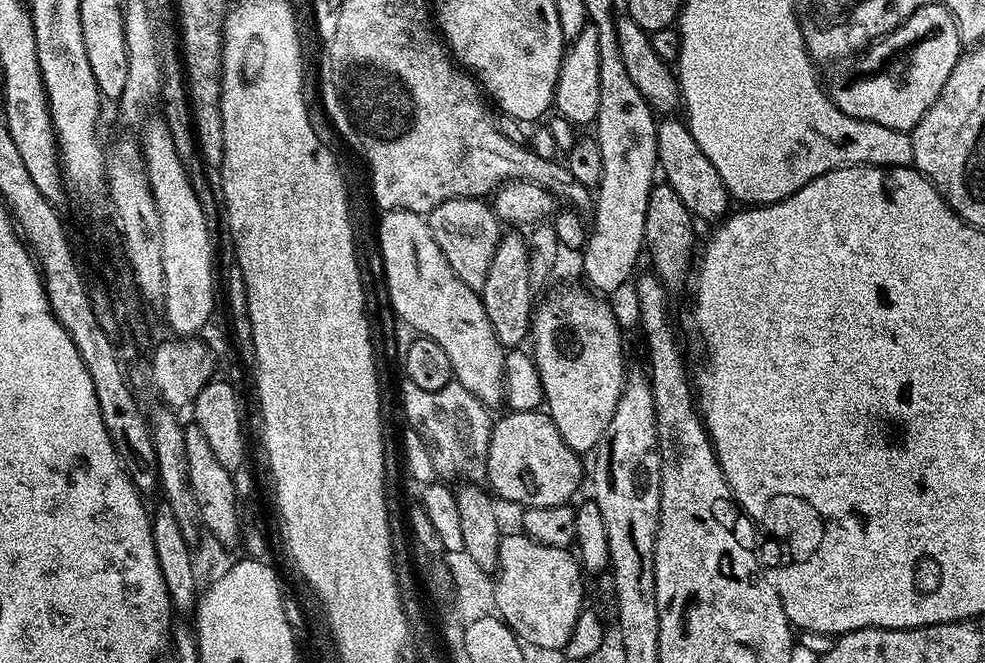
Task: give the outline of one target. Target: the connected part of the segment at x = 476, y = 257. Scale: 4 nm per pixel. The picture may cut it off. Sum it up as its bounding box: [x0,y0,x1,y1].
[426,196,502,290]

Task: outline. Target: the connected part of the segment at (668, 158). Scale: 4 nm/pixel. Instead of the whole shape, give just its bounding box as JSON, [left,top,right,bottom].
[656,114,729,222]

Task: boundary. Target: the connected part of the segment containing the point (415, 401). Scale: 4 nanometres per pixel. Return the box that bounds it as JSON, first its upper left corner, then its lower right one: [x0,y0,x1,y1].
[398,377,494,483]

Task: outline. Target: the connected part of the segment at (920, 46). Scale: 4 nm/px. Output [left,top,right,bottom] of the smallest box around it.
[826,2,961,133]

